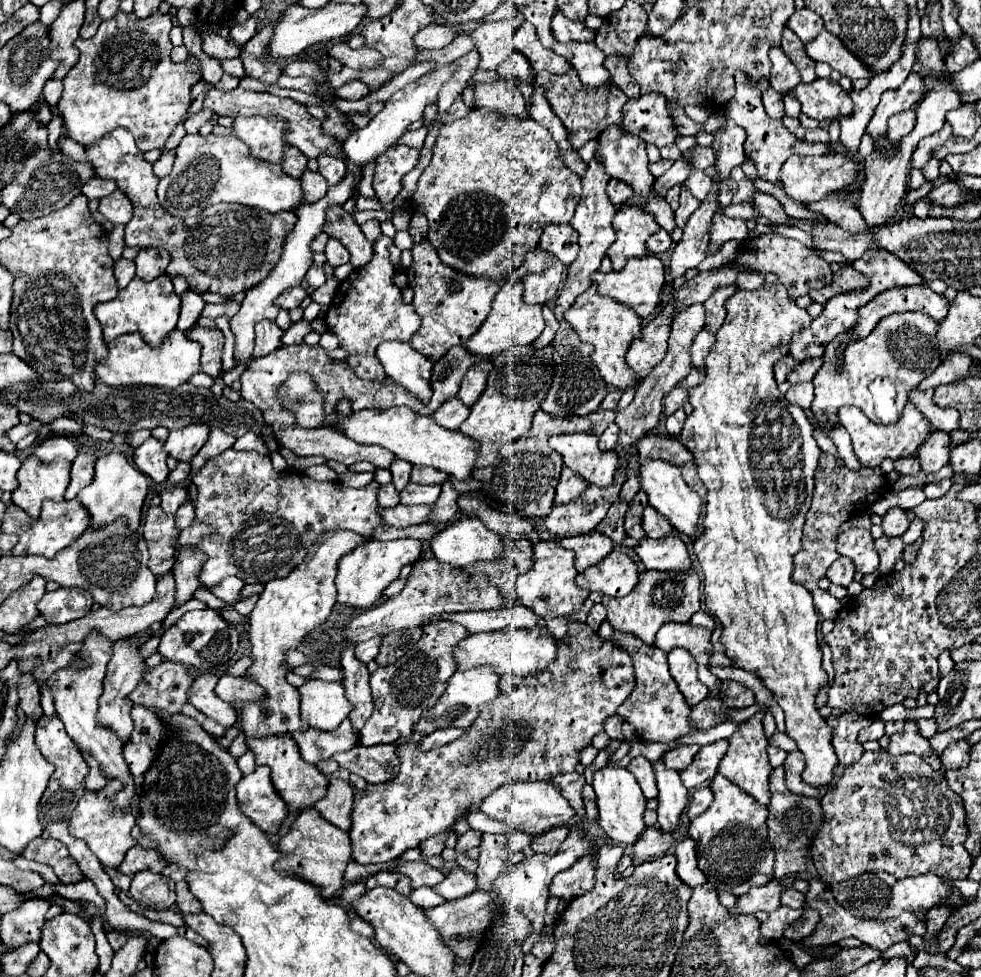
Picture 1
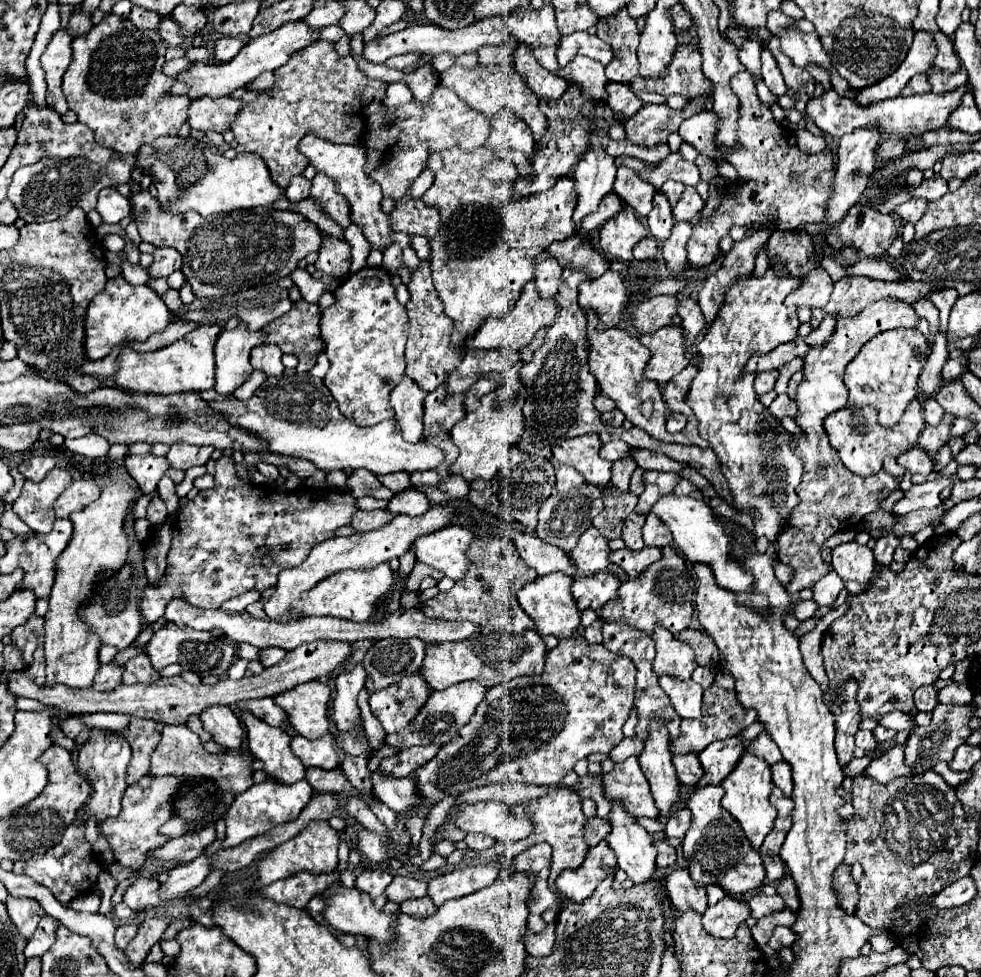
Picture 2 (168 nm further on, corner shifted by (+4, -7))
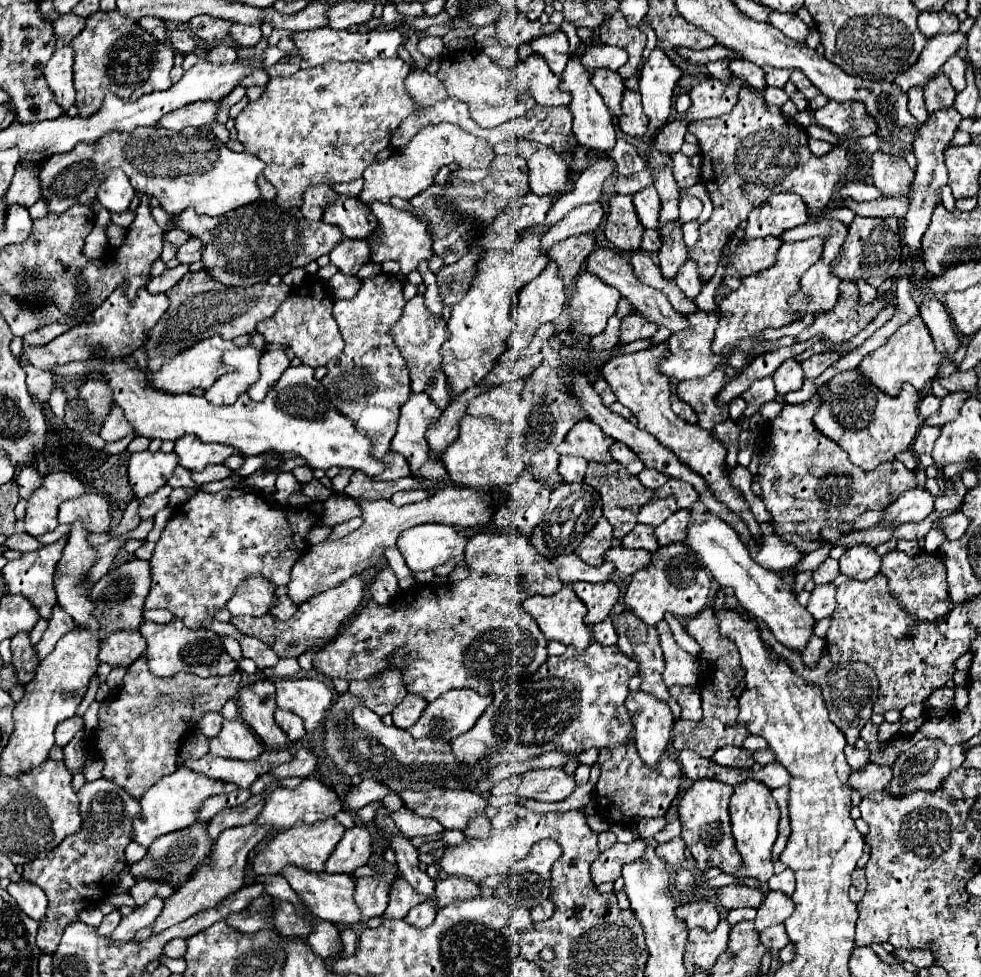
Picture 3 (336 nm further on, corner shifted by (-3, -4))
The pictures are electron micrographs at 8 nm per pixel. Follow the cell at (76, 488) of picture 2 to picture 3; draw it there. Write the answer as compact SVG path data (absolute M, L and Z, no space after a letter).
M85 492L79 498L67 500L59 506L59 522L73 524L77 518L87 522L89 532L107 532L109 530L109 502L103 494Z

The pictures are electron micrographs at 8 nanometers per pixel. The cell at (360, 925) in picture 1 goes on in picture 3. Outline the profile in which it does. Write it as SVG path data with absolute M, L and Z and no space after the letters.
M345 928L341 932L341 940L343 940L343 948L345 948L345 954L355 954L355 946L357 946L357 936L351 928Z

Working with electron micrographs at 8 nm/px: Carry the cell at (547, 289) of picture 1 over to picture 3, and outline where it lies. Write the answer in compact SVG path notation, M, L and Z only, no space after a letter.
M583 234L561 240L551 248L549 258L555 260L555 264L559 264L559 278L567 286L571 286L577 280L581 272L581 264L591 252L593 242L595 242L595 234Z

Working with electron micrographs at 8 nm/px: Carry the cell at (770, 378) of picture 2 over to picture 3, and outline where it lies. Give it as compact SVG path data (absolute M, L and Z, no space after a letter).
M765 376L761 380L755 380L751 384L751 388L743 392L743 398L749 404L747 406L747 412L745 412L745 418L751 418L755 412L759 412L759 408L765 402L771 402L775 398L775 394L777 392L775 392L775 384L773 384L773 378L771 376Z

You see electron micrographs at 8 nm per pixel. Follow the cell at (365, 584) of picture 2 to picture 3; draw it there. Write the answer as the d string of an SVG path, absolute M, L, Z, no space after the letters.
M353 576L349 580L345 580L343 584L327 590L327 592L321 592L317 596L313 596L309 602L303 602L297 612L289 618L289 620L279 620L271 614L265 614L265 616L235 616L231 618L231 622L247 636L255 636L267 644L271 644L271 648L281 656L291 656L291 658L297 658L301 656L303 650L309 650L313 646L321 646L321 642L329 642L337 630L341 628L343 622L347 622L359 608L361 600L363 600L363 588L365 588L365 582L361 576Z

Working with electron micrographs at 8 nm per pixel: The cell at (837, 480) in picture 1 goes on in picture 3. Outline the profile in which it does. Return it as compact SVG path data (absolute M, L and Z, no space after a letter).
M815 394L811 400L807 400L803 404L787 404L781 410L781 414L769 424L769 436L765 442L765 448L775 450L773 458L771 458L771 462L761 460L761 464L759 464L761 490L763 490L761 500L775 520L773 530L779 538L783 536L783 540L795 542L795 546L803 554L809 554L821 546L819 544L821 528L825 528L825 526L835 528L841 522L851 522L859 514L863 514L865 510L883 510L883 508L887 508L887 504L891 504L891 500L897 500L899 494L917 486L915 472L907 470L905 464L899 460L881 464L873 472L865 472L861 468L855 468L849 462L843 448L839 448L839 444L835 444L833 440L827 440L827 436L823 436L815 428L815 424L811 424L815 410L819 410L819 398L821 396Z

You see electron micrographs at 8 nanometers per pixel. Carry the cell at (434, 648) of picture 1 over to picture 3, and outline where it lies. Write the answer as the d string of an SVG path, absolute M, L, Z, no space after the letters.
M409 692L409 694L393 708L393 712L391 712L393 724L395 724L397 728L409 728L409 726L413 726L413 724L419 720L419 716L421 716L421 712L425 710L425 706L427 706L427 702L423 702L423 696L415 696L415 692Z

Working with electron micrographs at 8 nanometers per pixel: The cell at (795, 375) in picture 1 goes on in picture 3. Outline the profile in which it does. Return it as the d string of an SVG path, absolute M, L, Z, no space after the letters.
M791 358L787 362L783 362L777 372L773 374L773 380L775 380L775 388L777 388L777 394L787 394L787 392L793 392L793 390L799 390L803 386L803 380L805 380L805 374L803 374L803 368L801 364Z

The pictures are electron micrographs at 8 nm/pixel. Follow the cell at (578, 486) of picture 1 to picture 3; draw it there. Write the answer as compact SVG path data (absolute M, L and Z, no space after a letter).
M561 456L559 468L557 468L563 482L577 482L577 484L583 482L585 470L587 470L587 460L575 458L575 456Z

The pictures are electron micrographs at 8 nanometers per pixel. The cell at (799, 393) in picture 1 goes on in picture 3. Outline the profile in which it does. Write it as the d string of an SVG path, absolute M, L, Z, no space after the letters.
M823 352L823 354L815 354L807 360L803 360L803 370L805 370L805 376L807 378L817 378L819 374L823 374L833 362L839 360L839 356L845 354L845 352Z

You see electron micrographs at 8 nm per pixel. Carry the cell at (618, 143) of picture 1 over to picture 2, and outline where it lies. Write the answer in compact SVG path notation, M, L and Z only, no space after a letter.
M618 167L618 175L614 181L614 193L630 205L640 219L644 219L652 211L652 199L656 189L642 181L634 169L628 167Z

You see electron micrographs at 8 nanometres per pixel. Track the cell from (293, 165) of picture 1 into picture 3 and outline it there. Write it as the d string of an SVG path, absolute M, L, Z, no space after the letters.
M317 184L315 188L307 188L303 194L303 204L301 204L301 214L307 220L321 220L323 208L327 206L327 200L331 200L335 192L327 184Z

